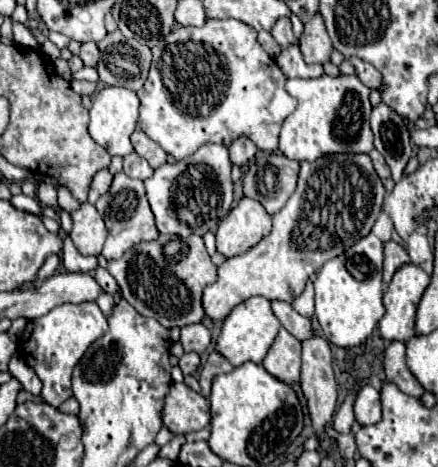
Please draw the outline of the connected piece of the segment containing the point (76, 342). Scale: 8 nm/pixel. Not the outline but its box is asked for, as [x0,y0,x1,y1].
[18,301,108,407]

